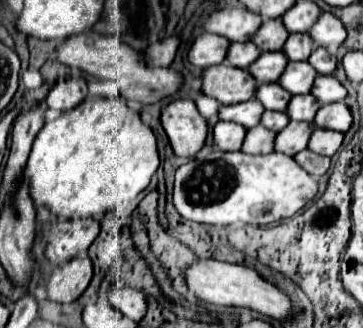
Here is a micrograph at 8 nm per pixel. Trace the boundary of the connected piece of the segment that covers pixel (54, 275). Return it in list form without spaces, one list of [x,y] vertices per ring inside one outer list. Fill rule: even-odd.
[[[78,255],[66,265],[58,265],[52,269],[46,281],[46,299],[54,303],[72,303],[76,301],[88,287],[92,279],[92,261],[88,255]]]

